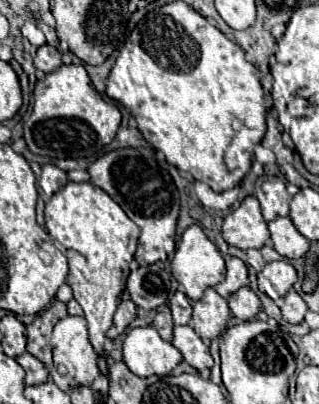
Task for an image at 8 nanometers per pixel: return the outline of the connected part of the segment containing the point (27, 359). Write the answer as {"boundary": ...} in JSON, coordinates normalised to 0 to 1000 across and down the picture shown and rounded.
{"boundary":[[[97,874],[60,879],[60,884],[53,884],[53,899],[60,899],[60,903],[78,913],[78,923],[85,923],[85,933],[78,933],[78,948],[85,948],[85,953],[129,953],[129,948],[141,948],[141,943],[154,938],[147,908],[141,908],[122,889],[110,889]]]}

